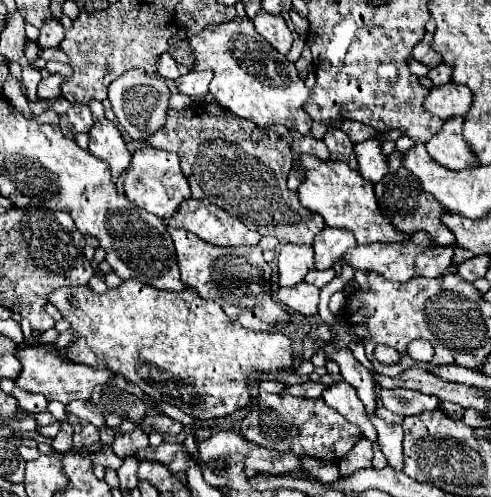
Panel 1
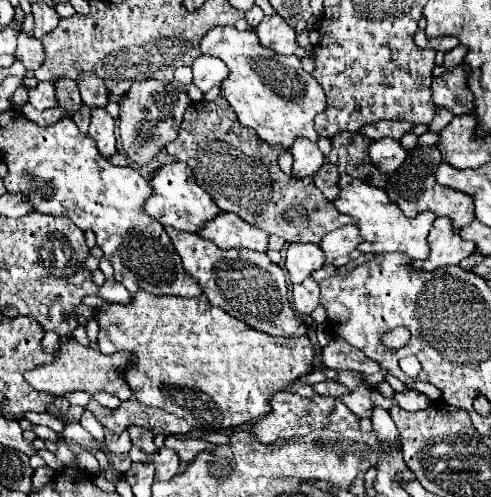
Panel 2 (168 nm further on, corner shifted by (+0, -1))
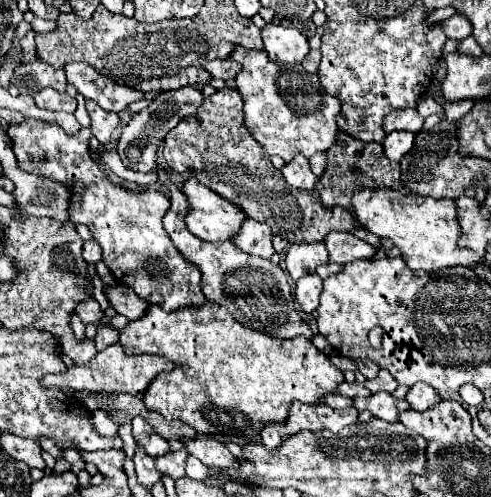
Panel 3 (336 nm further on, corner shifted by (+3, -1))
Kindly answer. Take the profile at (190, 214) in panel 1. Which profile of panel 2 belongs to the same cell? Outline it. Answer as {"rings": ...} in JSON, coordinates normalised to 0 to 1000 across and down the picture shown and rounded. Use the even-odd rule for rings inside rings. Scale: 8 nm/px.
{"rings":[[[448,429],[432,449],[415,449],[415,465],[403,465],[411,481],[436,485],[452,501],[513,501],[513,505],[542,505],[546,497],[546,469],[497,449],[485,433]]]}

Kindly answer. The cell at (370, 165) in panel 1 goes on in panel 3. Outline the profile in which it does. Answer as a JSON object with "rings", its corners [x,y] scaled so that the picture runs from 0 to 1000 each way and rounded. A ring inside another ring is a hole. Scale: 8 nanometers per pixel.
{"rings":[[[800,264],[800,268],[792,268],[780,284],[784,312],[796,324],[817,324],[817,316],[841,296],[841,280],[845,280],[845,268],[837,268],[837,264]]]}

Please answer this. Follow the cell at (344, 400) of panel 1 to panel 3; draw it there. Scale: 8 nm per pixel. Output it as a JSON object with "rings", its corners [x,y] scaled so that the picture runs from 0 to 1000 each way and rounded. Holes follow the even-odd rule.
{"rings":[[[772,787],[756,799],[727,799],[723,803],[723,823],[727,827],[756,827],[764,839],[780,847],[813,847],[813,831],[837,823],[825,803],[804,803],[796,791]]]}

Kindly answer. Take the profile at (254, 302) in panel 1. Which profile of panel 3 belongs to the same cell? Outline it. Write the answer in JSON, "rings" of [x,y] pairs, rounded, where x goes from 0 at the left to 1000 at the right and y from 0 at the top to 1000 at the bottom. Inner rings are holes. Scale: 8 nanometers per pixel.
{"rings":[[[320,332],[320,352],[324,352],[324,368],[332,368],[344,380],[344,404],[348,404],[348,421],[336,433],[332,453],[348,485],[356,489],[356,497],[369,505],[369,513],[409,541],[413,549],[409,577],[413,577],[413,594],[422,598],[422,606],[454,614],[491,654],[519,662],[527,670],[568,678],[568,682],[593,682],[605,674],[633,682],[637,666],[629,662],[629,654],[617,646],[617,638],[601,622],[597,569],[589,565],[585,549],[568,533],[556,533],[544,521],[507,513],[491,505],[487,497],[479,497],[475,489],[462,489],[462,485],[418,489],[393,477],[393,469],[381,465],[377,457],[377,425],[385,425],[377,388],[344,360],[340,344],[328,340],[324,332]]]}

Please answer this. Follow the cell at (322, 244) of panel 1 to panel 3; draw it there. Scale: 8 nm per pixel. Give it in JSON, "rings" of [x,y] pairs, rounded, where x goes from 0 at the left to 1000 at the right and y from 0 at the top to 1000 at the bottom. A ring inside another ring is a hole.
{"rings":[[[674,465],[662,477],[662,493],[670,505],[670,529],[690,529],[690,533],[719,529],[731,521],[760,521],[768,505],[739,481],[727,481],[715,469],[690,469],[690,465]]]}

